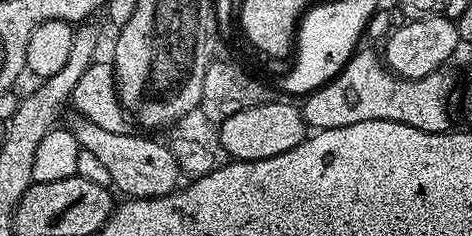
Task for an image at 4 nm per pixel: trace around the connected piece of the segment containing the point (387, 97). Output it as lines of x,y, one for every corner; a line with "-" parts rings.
357,51
331,81
307,94
305,101
308,102
302,105
304,121
316,131
363,121
397,121
427,133
449,132
448,100
452,97
456,77
448,72
439,69
422,79
411,81
389,71
379,52

